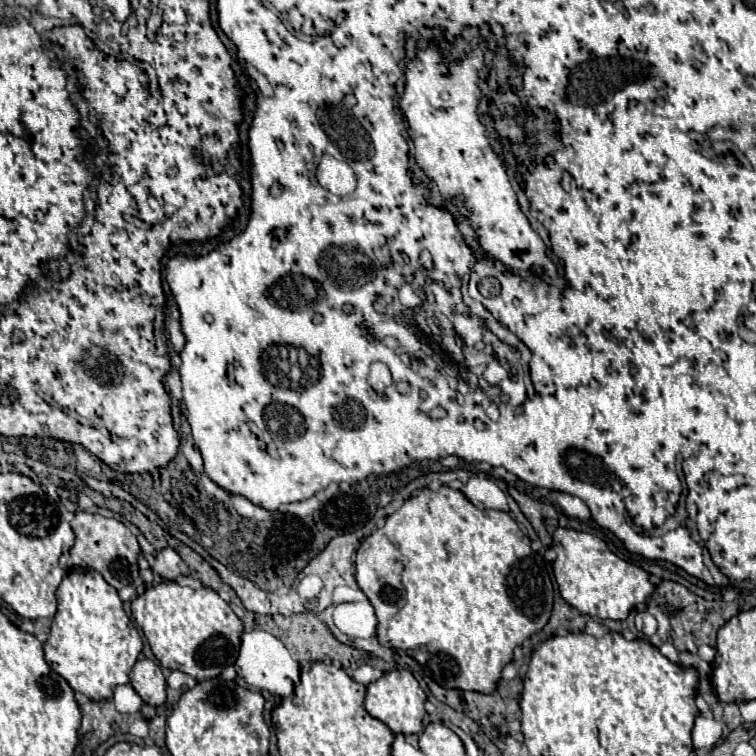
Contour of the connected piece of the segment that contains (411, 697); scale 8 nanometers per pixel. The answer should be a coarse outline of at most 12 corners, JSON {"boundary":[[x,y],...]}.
{"boundary":[[410,670],[368,686],[368,714],[420,734],[426,694]]}

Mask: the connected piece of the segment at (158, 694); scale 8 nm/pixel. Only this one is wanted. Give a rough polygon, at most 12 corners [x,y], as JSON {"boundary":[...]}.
{"boundary":[[138,660],[130,684],[148,706],[166,702],[166,678],[156,662]]}

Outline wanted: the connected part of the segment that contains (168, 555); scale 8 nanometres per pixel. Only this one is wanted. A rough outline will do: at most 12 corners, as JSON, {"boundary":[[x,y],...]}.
{"boundary":[[172,548],[156,554],[154,572],[166,580],[190,574]]}

